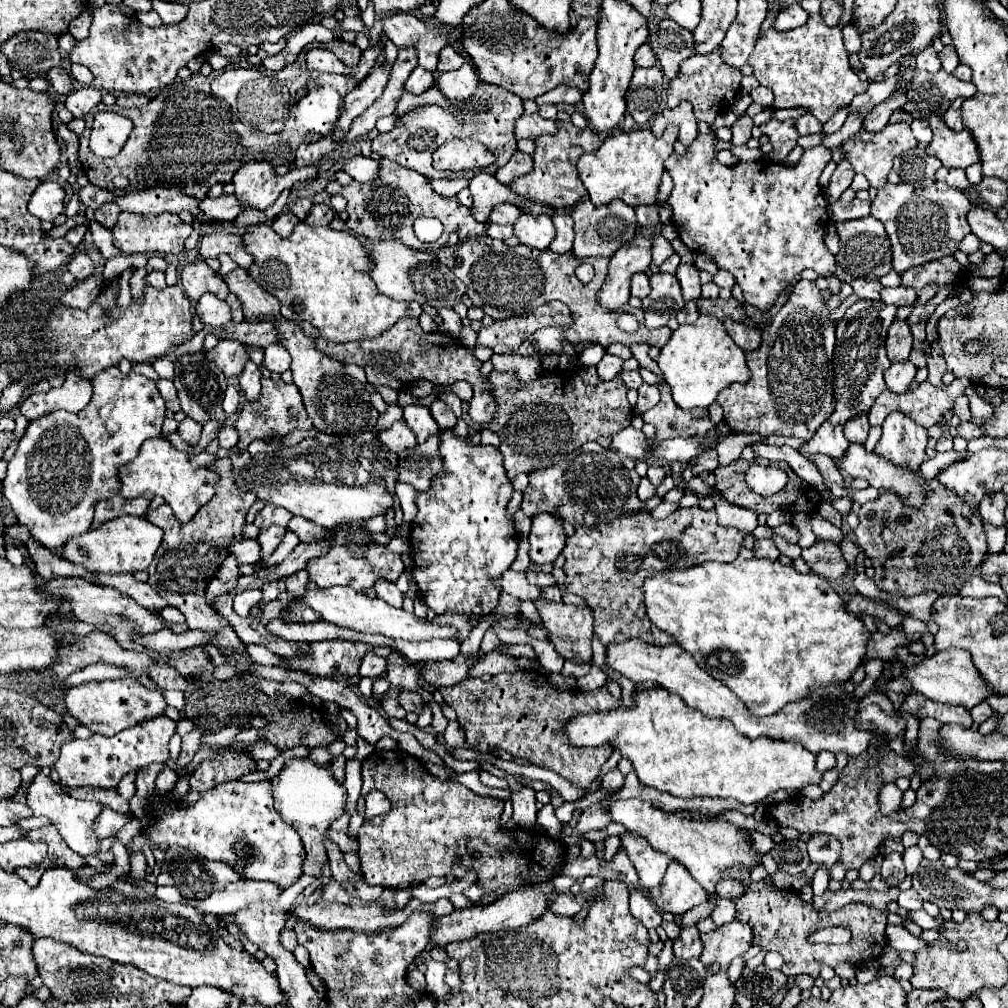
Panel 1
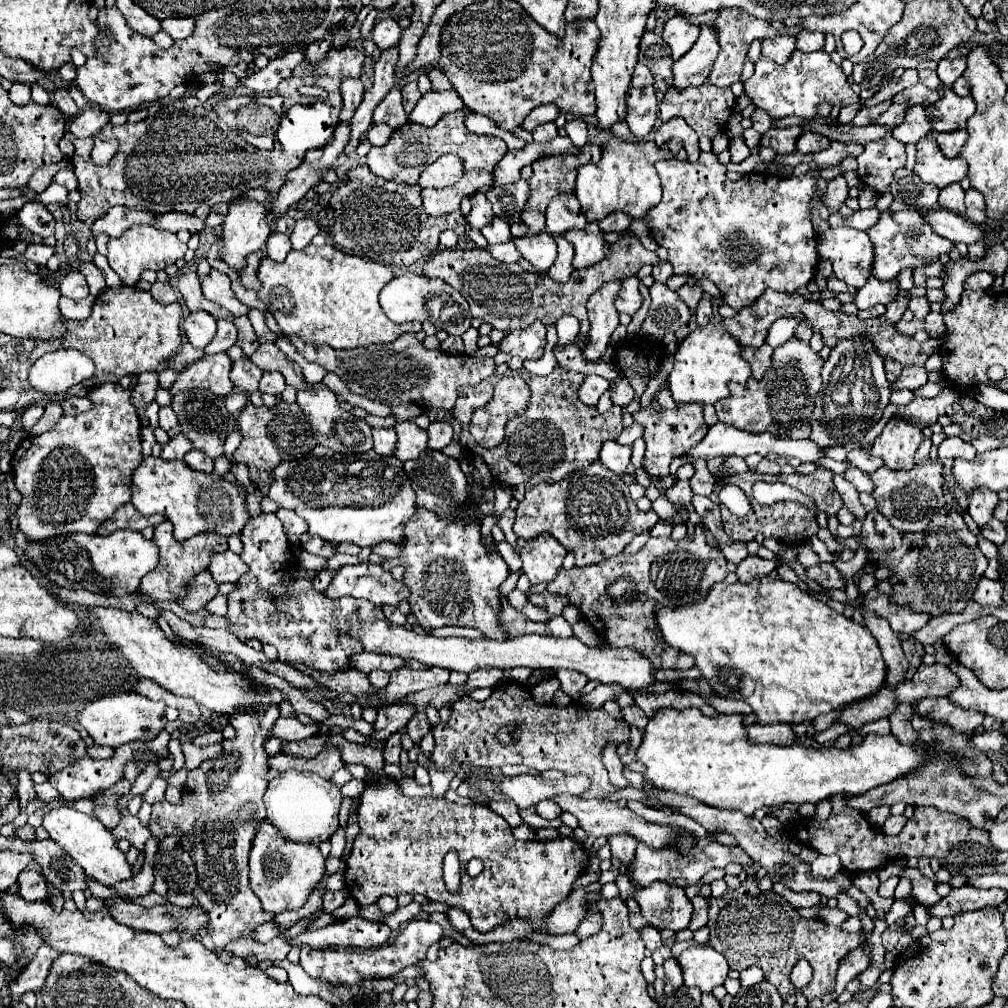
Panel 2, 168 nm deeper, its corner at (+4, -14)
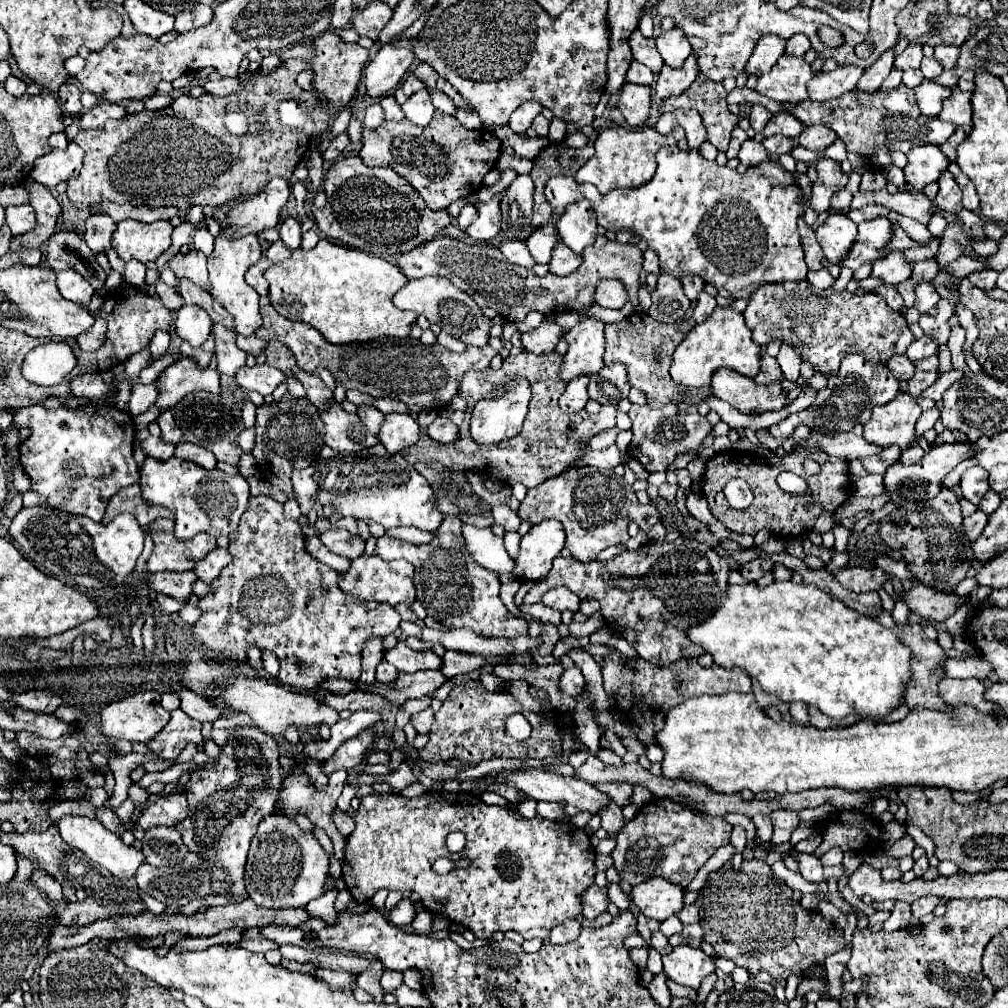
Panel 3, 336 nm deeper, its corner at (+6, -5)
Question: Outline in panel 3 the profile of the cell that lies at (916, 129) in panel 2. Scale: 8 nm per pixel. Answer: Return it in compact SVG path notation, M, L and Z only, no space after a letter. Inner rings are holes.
M923 78L923 82L915 88L917 104L923 110L923 114L929 114L929 116L939 116L941 102L945 98L949 98L951 92L953 92L953 88L941 86L941 84L937 84L933 80L927 80L927 78Z

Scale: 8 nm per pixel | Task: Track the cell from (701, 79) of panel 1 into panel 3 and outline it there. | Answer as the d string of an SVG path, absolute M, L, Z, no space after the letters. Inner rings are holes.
M699 72L697 80L681 96L667 98L663 102L661 110L663 112L675 112L679 108L699 110L703 124L709 132L709 142L719 152L725 152L731 132L739 122L739 118L733 112L729 112L725 96L727 96L727 92L725 92L723 84L711 82L705 74Z

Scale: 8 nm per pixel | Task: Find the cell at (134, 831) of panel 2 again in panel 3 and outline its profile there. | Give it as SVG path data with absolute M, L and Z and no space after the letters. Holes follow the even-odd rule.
M173 794L173 798L159 798L153 800L143 814L139 816L137 824L147 830L151 826L177 826L189 814L185 794Z

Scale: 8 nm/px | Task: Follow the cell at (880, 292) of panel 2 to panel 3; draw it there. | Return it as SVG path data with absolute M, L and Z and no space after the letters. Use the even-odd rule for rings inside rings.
M889 252L883 258L879 258L873 264L873 274L875 278L881 278L885 284L899 284L907 280L913 272L913 266L905 260L903 252Z

